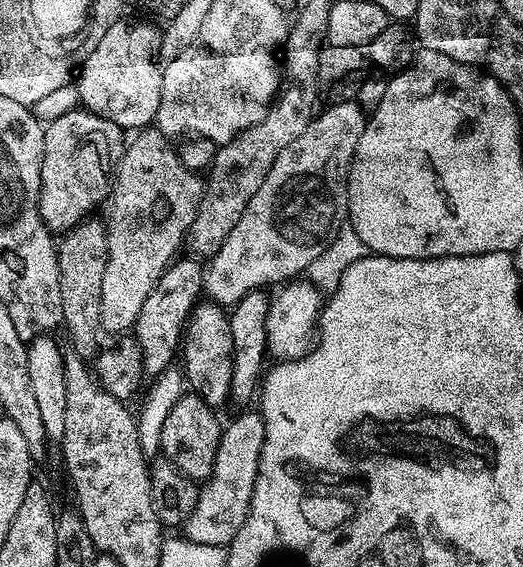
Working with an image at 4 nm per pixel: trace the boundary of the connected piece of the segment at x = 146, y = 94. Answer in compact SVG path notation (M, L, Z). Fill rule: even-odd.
M116 19L107 33L103 33L99 45L88 50L75 79L80 106L124 129L148 128L156 120L163 93L162 32L155 24L148 23L153 21L145 19Z

